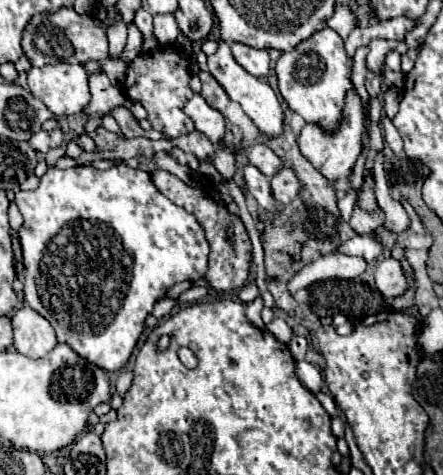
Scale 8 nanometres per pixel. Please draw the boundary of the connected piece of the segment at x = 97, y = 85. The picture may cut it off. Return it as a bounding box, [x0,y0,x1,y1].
[86,72,124,116]

